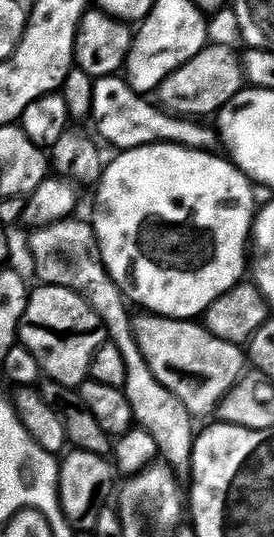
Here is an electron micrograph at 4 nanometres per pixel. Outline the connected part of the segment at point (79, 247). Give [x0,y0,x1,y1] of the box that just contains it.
[30,220,195,478]

